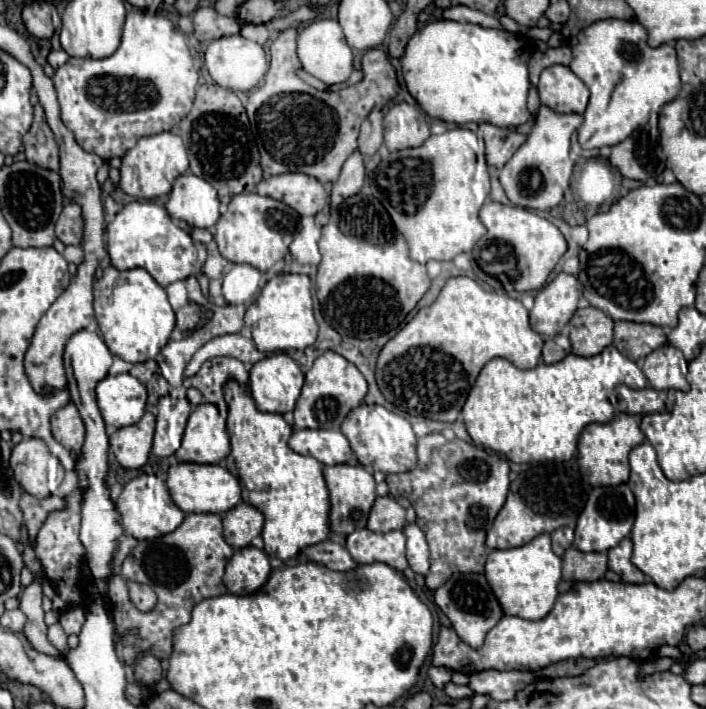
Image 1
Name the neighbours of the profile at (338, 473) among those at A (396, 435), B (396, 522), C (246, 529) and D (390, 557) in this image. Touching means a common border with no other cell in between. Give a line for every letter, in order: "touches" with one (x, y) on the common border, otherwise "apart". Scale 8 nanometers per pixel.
A: touches (364, 466)
B: touches (370, 511)
C: apart
D: touches (354, 530)

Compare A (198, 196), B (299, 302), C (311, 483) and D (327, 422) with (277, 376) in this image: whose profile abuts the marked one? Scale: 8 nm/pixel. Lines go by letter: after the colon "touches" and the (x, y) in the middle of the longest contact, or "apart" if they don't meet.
A: apart
B: touches (278, 351)
C: touches (261, 410)
D: touches (298, 395)

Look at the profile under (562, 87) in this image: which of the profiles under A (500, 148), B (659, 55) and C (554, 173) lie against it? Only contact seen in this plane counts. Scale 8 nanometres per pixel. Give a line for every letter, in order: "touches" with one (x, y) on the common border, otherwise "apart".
A: apart
B: touches (584, 84)
C: touches (559, 112)

